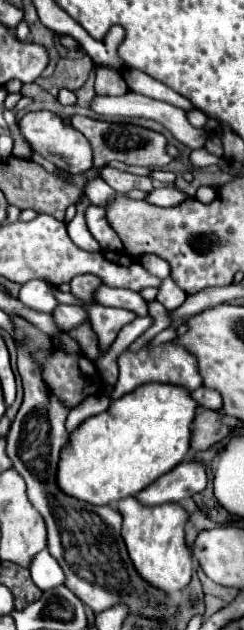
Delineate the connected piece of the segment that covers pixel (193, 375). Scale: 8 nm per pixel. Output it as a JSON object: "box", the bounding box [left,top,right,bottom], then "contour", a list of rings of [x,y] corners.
{"box":[113,343,203,399],"contour":[[[163,343],[163,345],[157,345],[153,349],[143,347],[139,353],[129,353],[129,351],[121,353],[119,379],[117,379],[115,389],[113,389],[113,399],[119,399],[125,393],[131,393],[133,389],[137,389],[139,385],[145,385],[145,383],[171,383],[171,385],[185,387],[187,391],[195,391],[197,387],[201,387],[203,381],[201,381],[199,371],[197,371],[197,361],[191,353],[185,353],[185,349],[179,345]]]}

